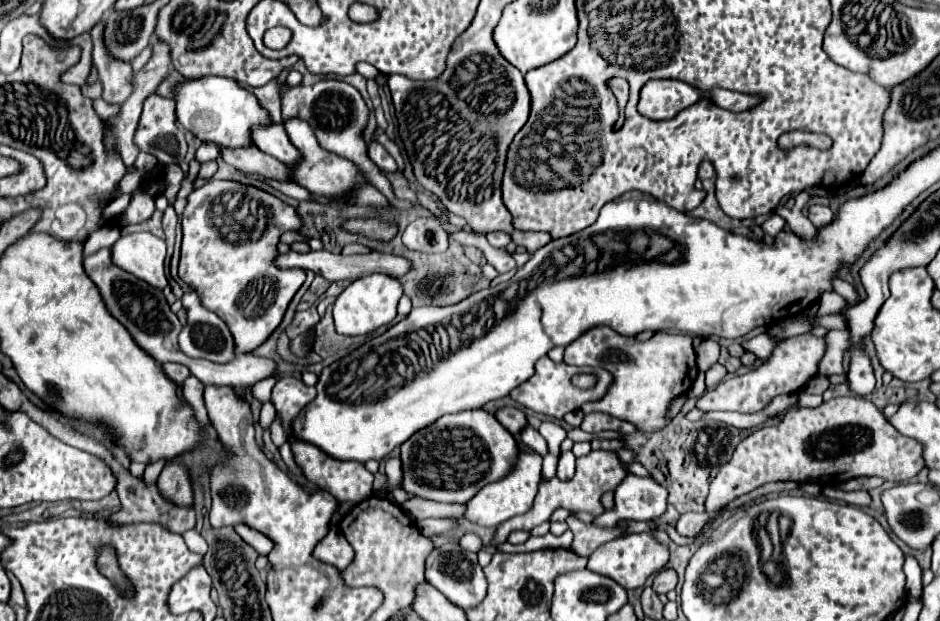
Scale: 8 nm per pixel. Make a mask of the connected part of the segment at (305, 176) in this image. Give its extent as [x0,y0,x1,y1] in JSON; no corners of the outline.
[286,120,366,198]

